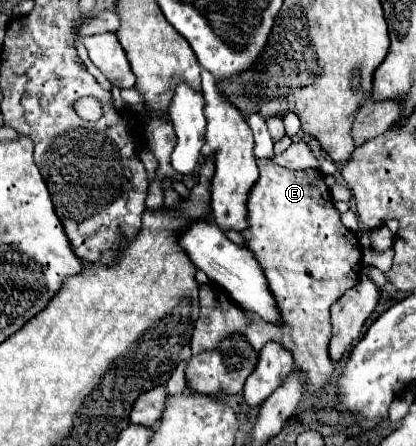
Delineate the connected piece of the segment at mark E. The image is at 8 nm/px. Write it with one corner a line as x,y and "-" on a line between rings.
258,160
260,180
250,192
248,198
248,222
250,226
242,232
248,240
248,248
256,254
258,262
264,268
264,274
270,282
270,290
278,300
278,308
282,314
284,324
274,326
264,322
252,312
244,312
238,308
224,290
202,284
200,286
200,314
192,334
192,354
200,354
204,350
212,350
218,346
220,338
228,334
244,334
246,340
256,348
262,350
266,342
280,342
286,350
294,356
294,368
300,370
306,378
306,386
310,396
320,396
324,386
334,374
334,364
328,356
328,342
330,342
330,306
352,286
356,286
362,270
362,246
354,232
350,232
340,222
340,212
334,208
332,194
324,184
324,176
316,170
288,170
276,166
272,160

